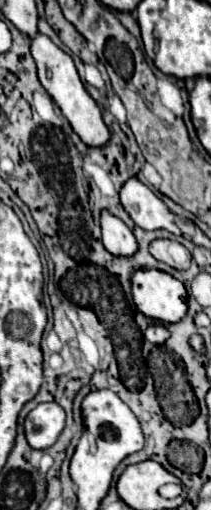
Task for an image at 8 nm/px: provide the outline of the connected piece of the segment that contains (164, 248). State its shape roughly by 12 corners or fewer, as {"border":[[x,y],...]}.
{"border":[[155,239],[149,253],[179,271],[189,269],[191,253],[181,243]]}

